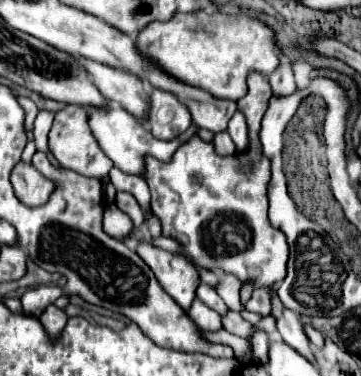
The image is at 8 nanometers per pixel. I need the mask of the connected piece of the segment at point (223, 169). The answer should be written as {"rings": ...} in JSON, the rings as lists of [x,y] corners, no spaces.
{"rings":[[[251,73],[247,83],[249,83],[247,95],[237,101],[239,111],[245,115],[249,127],[249,145],[245,151],[237,151],[229,157],[219,157],[213,151],[211,143],[199,137],[191,137],[189,141],[179,145],[169,163],[155,163],[153,159],[147,159],[145,181],[151,189],[151,211],[161,219],[163,235],[177,239],[185,249],[185,253],[191,255],[191,259],[199,267],[231,271],[233,275],[239,277],[239,281],[255,281],[259,287],[269,287],[285,279],[289,245],[285,241],[283,231],[271,227],[267,219],[267,183],[271,179],[271,163],[261,151],[259,129],[261,129],[261,119],[269,107],[271,87],[267,83],[267,77],[259,73]]]}

